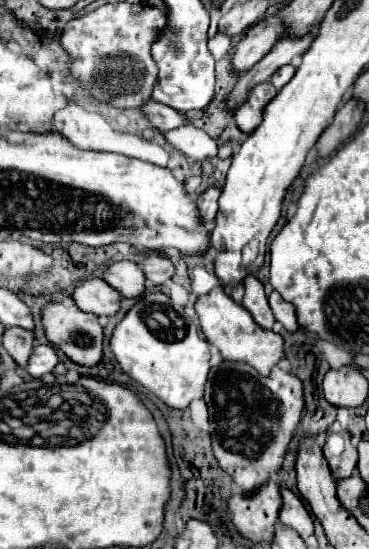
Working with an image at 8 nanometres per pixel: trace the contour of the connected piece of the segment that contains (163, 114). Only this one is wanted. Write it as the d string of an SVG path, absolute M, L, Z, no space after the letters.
M146 103L142 107L142 115L158 129L158 131L168 131L168 129L176 129L180 125L186 123L186 117L166 105L160 105L160 103Z

